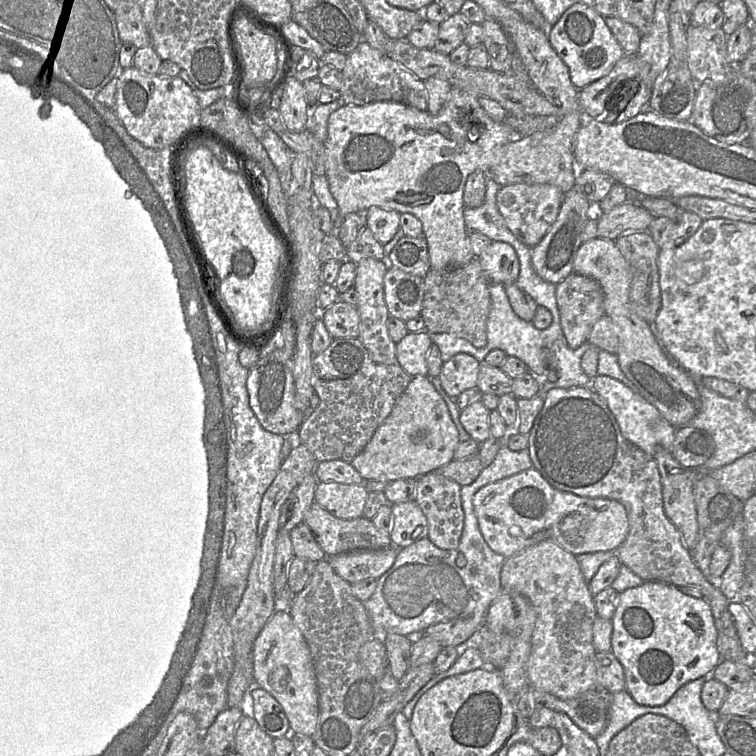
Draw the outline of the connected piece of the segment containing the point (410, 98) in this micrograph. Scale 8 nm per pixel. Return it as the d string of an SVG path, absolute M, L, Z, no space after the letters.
M362 41L354 51L347 55L345 67L341 73L342 85L339 93L345 104L362 106L377 101L391 101L421 111L428 109L424 81L386 54L371 47L366 41Z

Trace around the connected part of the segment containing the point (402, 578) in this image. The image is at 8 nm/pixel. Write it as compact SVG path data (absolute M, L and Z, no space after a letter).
M502 445L492 461L483 468L477 479L461 486L460 496L464 525L459 544L455 549L443 550L428 538L400 548L392 567L377 579L372 596L362 602L371 620L376 639L388 633L415 637L437 623L458 618L483 618L491 603L500 594L501 569L505 557L494 552L480 532L473 507L473 496L483 486L532 468L529 449L512 451Z

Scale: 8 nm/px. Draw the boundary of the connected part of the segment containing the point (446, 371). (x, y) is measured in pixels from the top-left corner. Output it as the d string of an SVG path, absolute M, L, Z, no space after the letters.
M458 353L444 362L438 377L445 392L451 398L457 398L463 391L477 388L480 365L466 353Z

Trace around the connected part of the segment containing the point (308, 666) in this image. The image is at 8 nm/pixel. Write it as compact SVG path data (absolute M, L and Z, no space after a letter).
M277 609L258 634L253 647L254 686L271 694L281 705L292 733L311 737L318 715L318 692L309 647L287 609Z

